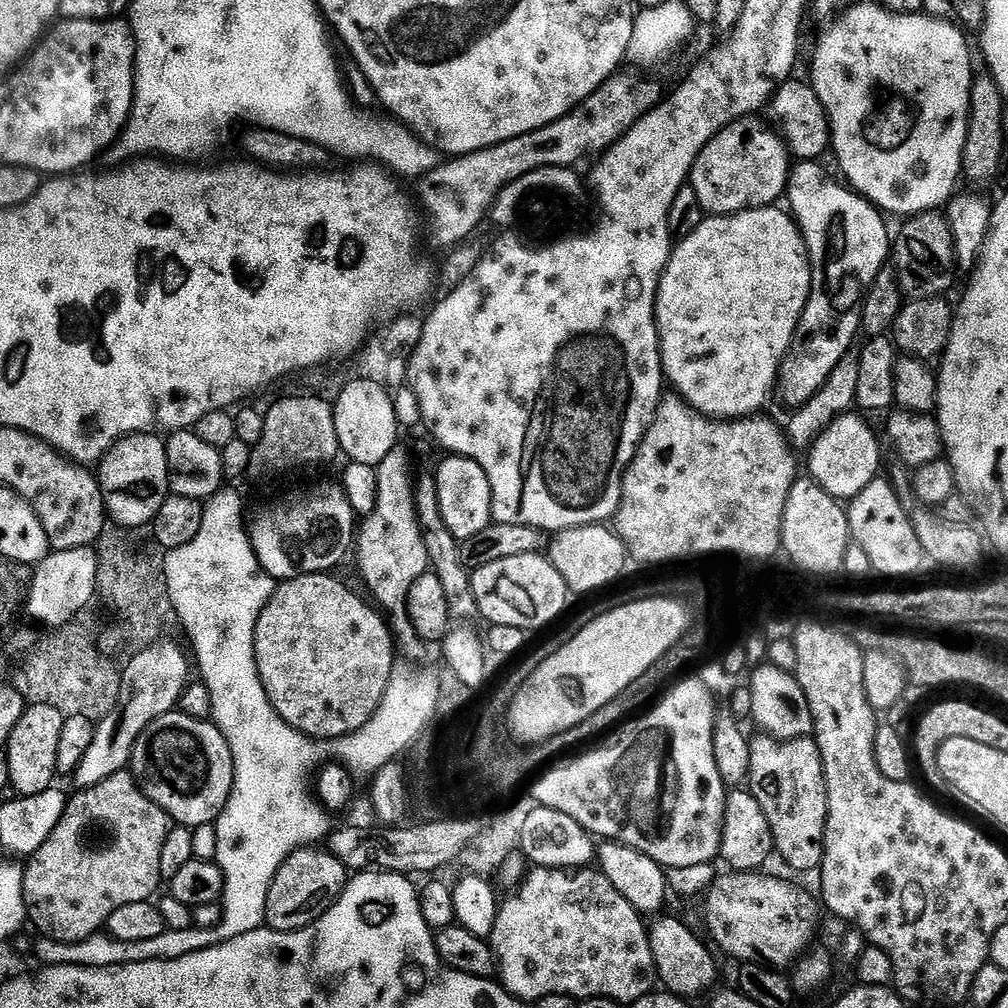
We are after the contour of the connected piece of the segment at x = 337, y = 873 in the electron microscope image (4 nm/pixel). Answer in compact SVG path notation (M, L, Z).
M309 846L290 853L274 874L274 882L270 882L270 894L266 894L265 925L275 932L296 932L313 924L336 904L349 879L350 871L346 865L323 847Z

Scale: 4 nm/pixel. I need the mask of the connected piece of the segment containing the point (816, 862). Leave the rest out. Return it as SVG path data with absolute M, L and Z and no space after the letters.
M753 735L750 740L750 766L747 787L752 796L762 806L766 822L770 822L775 855L781 856L796 872L815 873L824 857L824 835L828 821L828 791L824 781L824 767L815 739L775 740L773 736Z

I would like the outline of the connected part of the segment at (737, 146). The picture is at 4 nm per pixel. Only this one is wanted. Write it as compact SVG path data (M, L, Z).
M745 118L727 124L698 154L690 183L705 213L732 216L748 208L767 208L785 195L790 175L790 153L779 135L763 119Z

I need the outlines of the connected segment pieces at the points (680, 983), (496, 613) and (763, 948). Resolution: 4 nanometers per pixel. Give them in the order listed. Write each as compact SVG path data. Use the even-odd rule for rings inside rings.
M660 914L651 921L648 928L648 941L652 951L652 963L658 980L665 984L671 995L681 998L700 996L704 991L717 987L716 960L708 953L709 945L699 940L676 916ZM708 988L708 989L707 989Z
M524 553L481 565L477 572L475 570L471 573L472 590L480 615L484 620L488 619L489 625L518 626L533 630L554 623L563 614L570 589L547 555Z
M759 871L754 872L732 872L731 874L717 875L716 879L712 881L711 888L708 889L706 895L703 897L702 903L704 903L704 920L708 923L708 932L712 935L711 943L721 948L728 956L733 956L736 962L755 962L763 964L769 968L775 968L777 970L788 970L795 965L796 961L804 955L805 951L813 947L814 941L812 940L816 936L816 908L812 905L812 900L804 892L799 892L792 884L787 884L784 880L779 880L776 876L760 876Z

